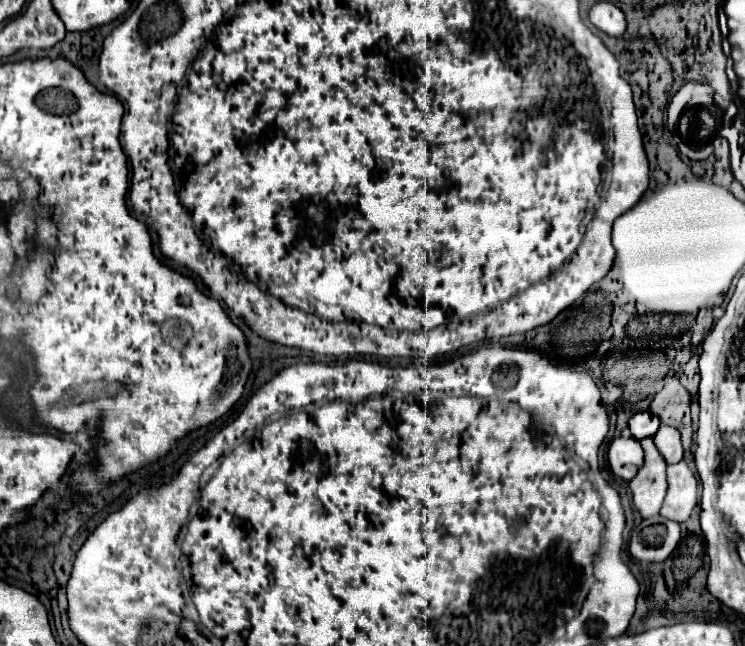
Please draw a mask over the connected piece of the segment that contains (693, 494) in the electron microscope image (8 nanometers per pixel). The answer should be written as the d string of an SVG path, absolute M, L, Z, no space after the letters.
M682 460L668 466L668 494L660 514L674 522L684 522L690 518L694 506L698 504L698 482L694 470Z

